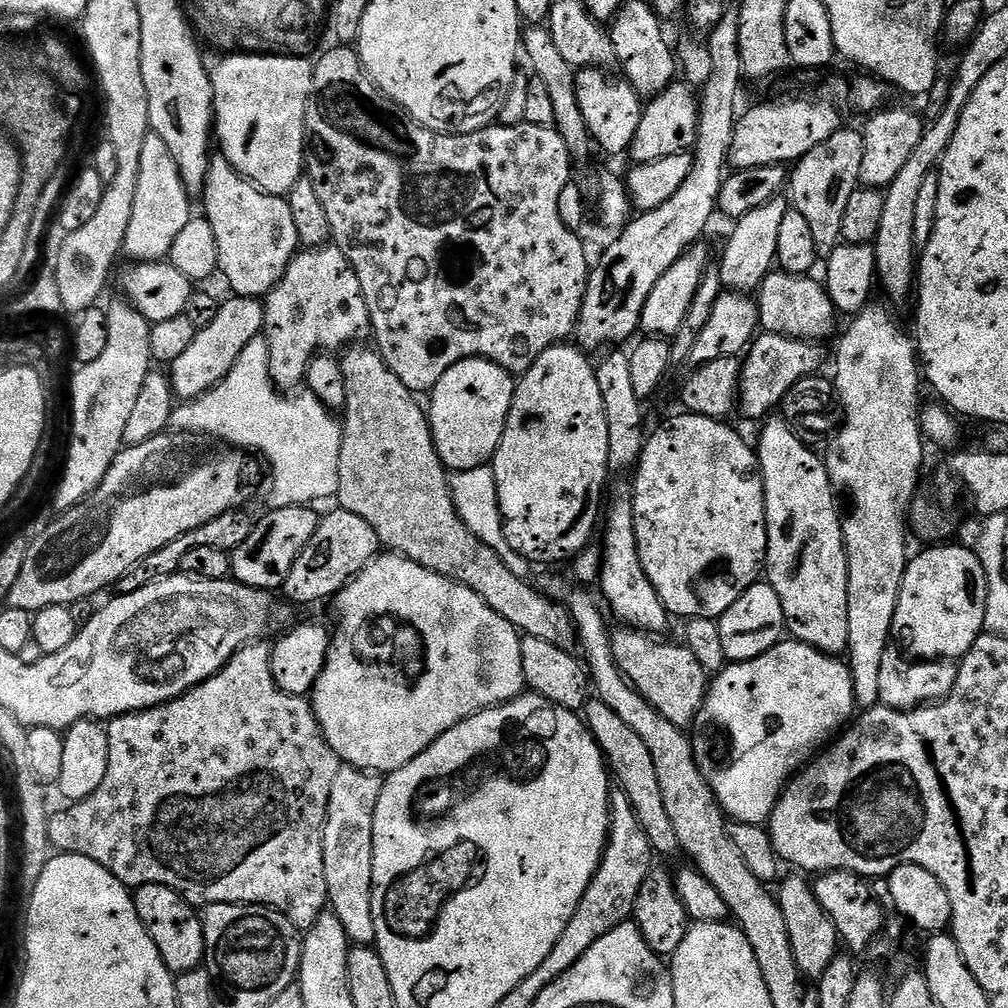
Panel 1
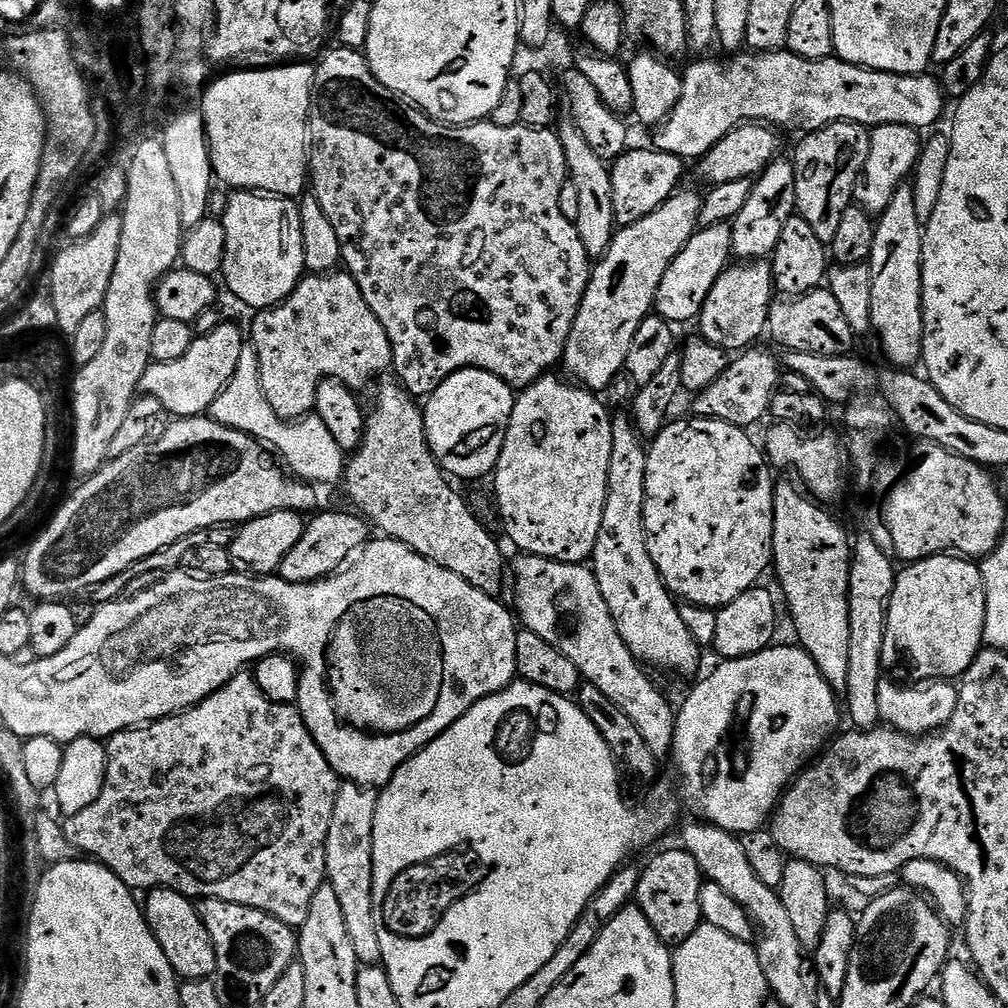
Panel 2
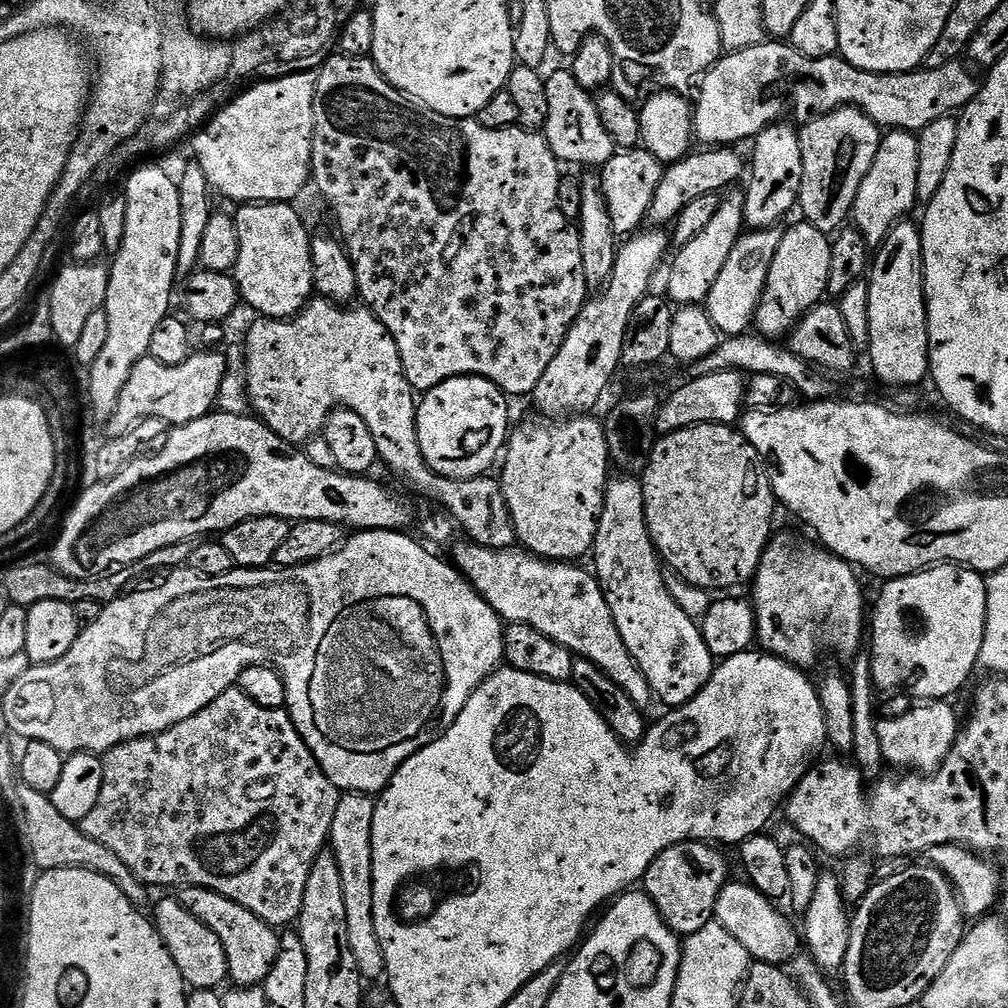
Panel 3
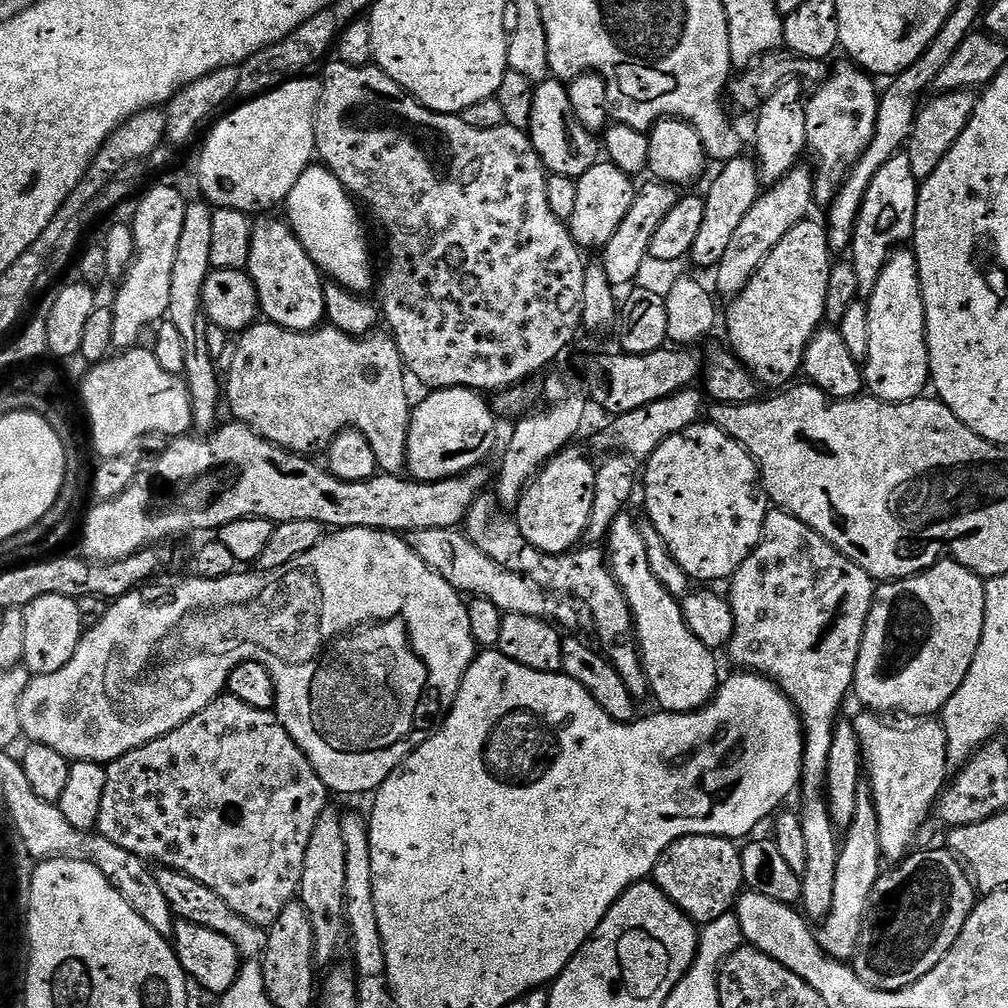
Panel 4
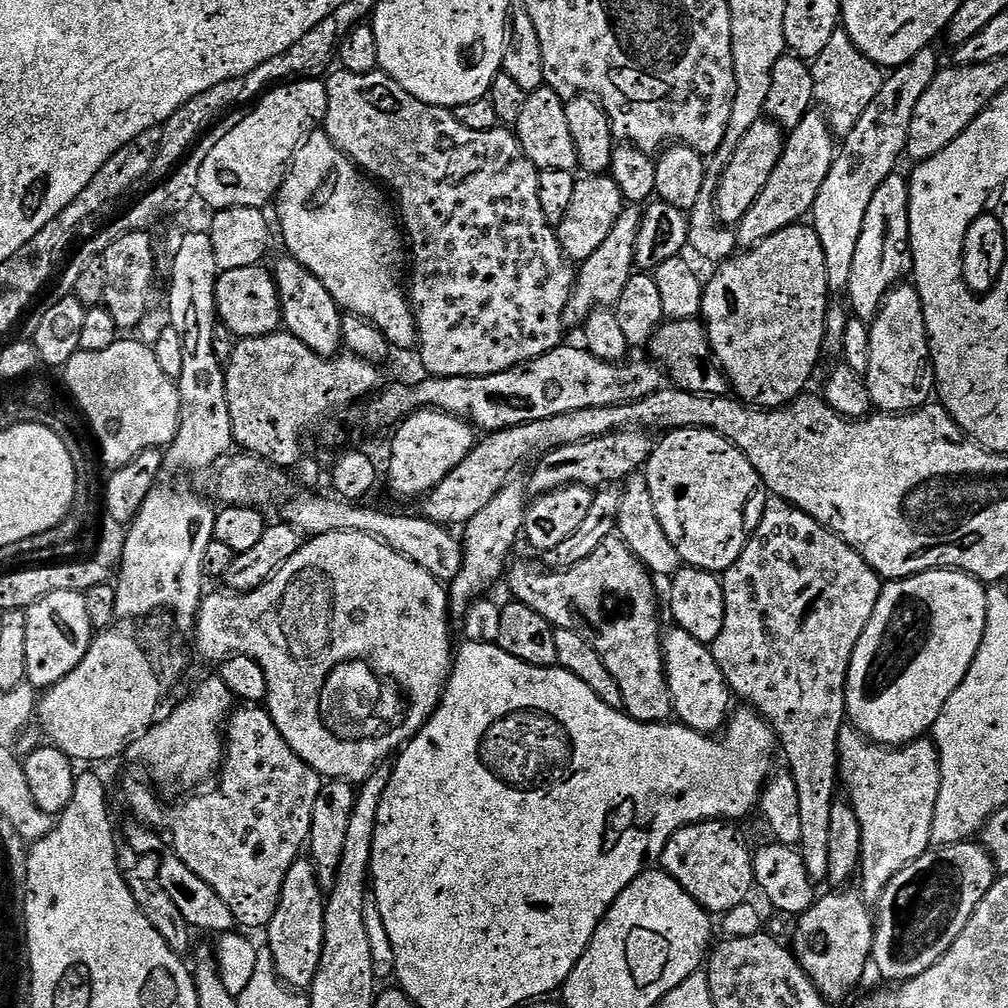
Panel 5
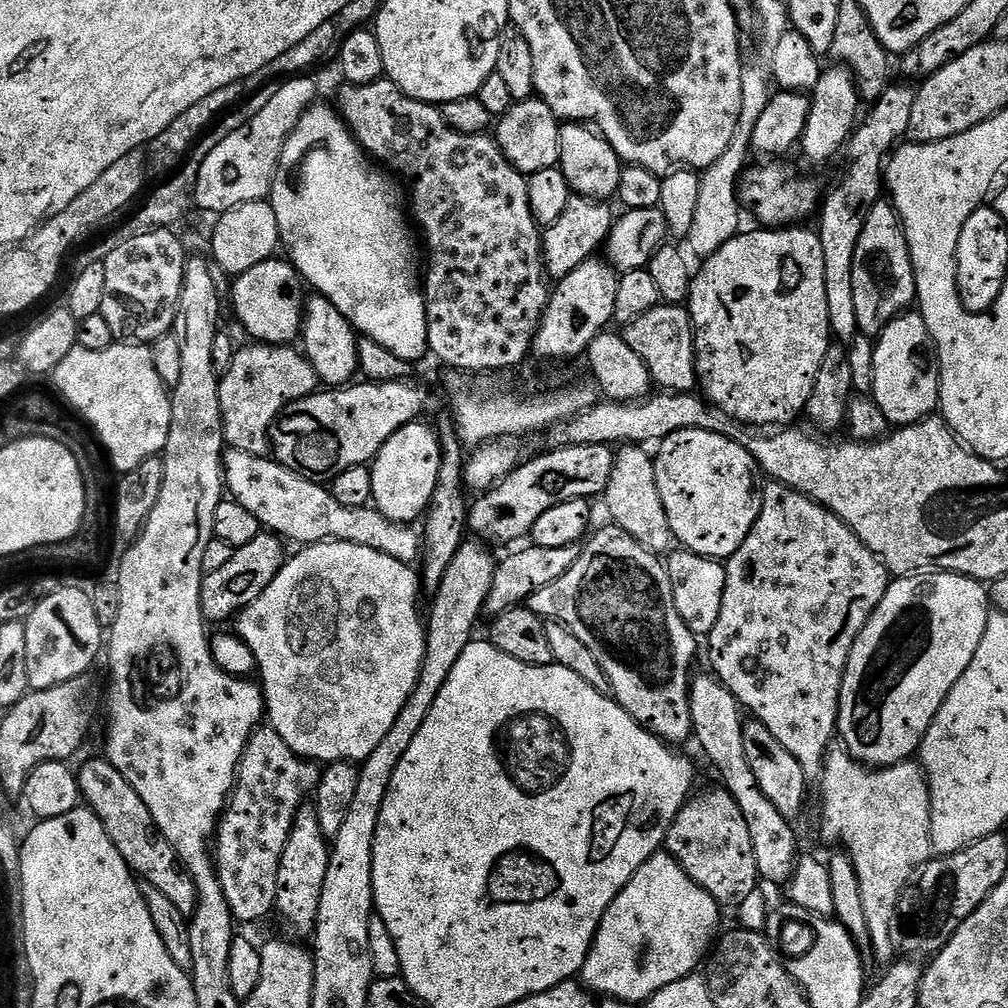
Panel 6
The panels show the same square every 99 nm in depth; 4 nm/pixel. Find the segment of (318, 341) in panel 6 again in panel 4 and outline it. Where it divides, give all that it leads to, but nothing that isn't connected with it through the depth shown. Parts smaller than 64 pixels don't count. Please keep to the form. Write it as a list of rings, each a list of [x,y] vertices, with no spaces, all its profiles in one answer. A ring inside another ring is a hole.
[[[283,219],[255,221],[246,269],[254,282],[263,319],[291,332],[314,332],[325,323],[325,277]]]

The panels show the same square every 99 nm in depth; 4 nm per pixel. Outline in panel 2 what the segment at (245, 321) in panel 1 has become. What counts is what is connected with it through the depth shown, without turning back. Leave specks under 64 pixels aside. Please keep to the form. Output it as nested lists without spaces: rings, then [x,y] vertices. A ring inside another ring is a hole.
[[[221,322],[210,334],[196,336],[190,350],[186,350],[182,358],[175,362],[149,364],[146,374],[142,374],[140,392],[158,398],[165,413],[173,417],[205,415],[218,398],[218,394],[222,394],[222,390],[234,378],[245,346],[246,336],[245,333],[244,336],[240,333],[239,326]]]

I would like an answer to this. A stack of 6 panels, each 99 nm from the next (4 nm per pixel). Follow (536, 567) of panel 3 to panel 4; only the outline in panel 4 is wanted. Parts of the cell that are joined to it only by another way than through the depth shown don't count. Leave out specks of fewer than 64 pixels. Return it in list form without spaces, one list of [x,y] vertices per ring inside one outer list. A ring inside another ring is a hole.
[[[455,528],[418,530],[407,533],[406,539],[414,554],[418,554],[418,558],[422,558],[426,566],[446,578],[446,582],[450,582],[450,586],[454,586],[461,594],[473,592],[474,595],[489,600],[494,607],[501,608],[499,611],[504,614],[530,614],[543,620],[551,618],[564,630],[576,630],[580,624],[582,608],[575,599],[561,598],[547,592],[528,577],[514,570],[506,570],[506,566],[498,566],[498,562],[482,554],[482,550],[478,550],[478,546],[474,546],[474,542],[470,542],[470,538],[464,535],[463,531]]]

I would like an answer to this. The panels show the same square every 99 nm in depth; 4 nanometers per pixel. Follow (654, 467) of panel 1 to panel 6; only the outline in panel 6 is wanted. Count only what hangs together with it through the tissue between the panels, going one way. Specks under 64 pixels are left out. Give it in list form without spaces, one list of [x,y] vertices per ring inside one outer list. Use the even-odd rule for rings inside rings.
[[[678,430],[678,434],[670,434],[666,439],[659,441],[657,448],[660,449],[655,449],[654,459],[656,462],[656,477],[658,478],[658,494],[662,494],[662,506],[666,506],[666,518],[670,518],[670,530],[675,543],[679,547],[689,548],[694,554],[702,554],[711,560],[727,562],[736,553],[738,546],[742,546],[742,542],[746,542],[746,534],[750,534],[750,530],[762,510],[764,489],[762,487],[762,473],[756,467],[756,459],[748,453],[747,448],[744,448],[738,442],[734,442],[722,434],[714,434],[710,430]]]

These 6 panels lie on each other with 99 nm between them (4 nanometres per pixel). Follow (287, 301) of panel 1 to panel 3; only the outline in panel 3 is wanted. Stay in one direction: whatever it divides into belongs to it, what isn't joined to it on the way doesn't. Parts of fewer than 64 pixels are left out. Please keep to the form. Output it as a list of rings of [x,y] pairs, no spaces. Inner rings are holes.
[[[313,298],[309,300],[308,307],[291,320],[256,318],[248,328],[248,340],[243,341],[251,411],[267,428],[274,430],[278,438],[288,444],[304,446],[309,440],[323,433],[326,418],[335,408],[352,408],[354,414],[358,414],[362,422],[370,426],[370,434],[374,434],[374,442],[378,442],[379,463],[385,464],[398,479],[405,480],[414,491],[425,492],[430,499],[437,500],[446,508],[444,510],[459,529],[461,526],[468,535],[465,537],[471,543],[487,548],[513,547],[517,538],[510,518],[510,506],[506,506],[504,491],[495,475],[485,474],[455,480],[449,476],[440,476],[424,460],[416,433],[418,400],[402,370],[398,346],[390,330],[382,326],[382,322],[373,312],[363,306],[356,307],[341,306],[323,298]]]

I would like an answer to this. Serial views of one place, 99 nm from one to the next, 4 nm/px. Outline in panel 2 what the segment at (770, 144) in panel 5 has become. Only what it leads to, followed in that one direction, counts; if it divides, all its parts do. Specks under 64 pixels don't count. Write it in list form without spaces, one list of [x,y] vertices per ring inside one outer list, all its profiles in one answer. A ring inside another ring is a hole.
[[[731,223],[715,224],[697,230],[690,238],[690,242],[686,242],[678,258],[670,262],[666,274],[662,274],[662,282],[658,286],[654,305],[655,315],[667,320],[673,326],[684,324],[687,320],[695,321],[710,290],[714,290],[714,282],[718,282],[718,278],[730,266],[732,259]]]

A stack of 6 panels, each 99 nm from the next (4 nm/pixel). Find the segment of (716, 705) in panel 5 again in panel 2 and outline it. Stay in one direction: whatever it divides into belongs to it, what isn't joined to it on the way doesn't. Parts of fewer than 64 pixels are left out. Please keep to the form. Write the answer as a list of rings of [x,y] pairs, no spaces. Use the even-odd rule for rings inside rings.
[[[613,415],[606,510],[602,514],[602,530],[598,530],[590,567],[596,576],[598,590],[602,590],[602,598],[606,598],[606,606],[610,606],[618,634],[630,651],[645,665],[653,664],[676,676],[692,676],[700,668],[701,645],[696,643],[694,634],[686,630],[680,604],[658,574],[658,566],[654,566],[654,558],[650,558],[646,546],[644,495],[647,461],[648,448],[636,431],[631,415]]]

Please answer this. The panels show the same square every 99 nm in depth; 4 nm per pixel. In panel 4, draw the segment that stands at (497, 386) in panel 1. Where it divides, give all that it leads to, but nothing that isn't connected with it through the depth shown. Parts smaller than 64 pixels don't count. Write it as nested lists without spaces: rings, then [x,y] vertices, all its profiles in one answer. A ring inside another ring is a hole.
[[[442,388],[427,393],[421,404],[417,403],[412,410],[410,434],[408,435],[407,475],[413,480],[445,480],[451,476],[460,476],[471,468],[483,465],[484,459],[492,452],[496,444],[497,413],[493,405],[488,404],[483,395],[475,388]]]

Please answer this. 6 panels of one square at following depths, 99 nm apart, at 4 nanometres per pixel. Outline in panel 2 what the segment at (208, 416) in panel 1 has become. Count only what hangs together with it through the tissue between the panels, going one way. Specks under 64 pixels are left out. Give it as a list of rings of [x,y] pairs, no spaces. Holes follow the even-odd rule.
[[[245,346],[242,350],[238,370],[222,390],[222,394],[218,394],[218,398],[213,402],[210,415],[213,420],[222,422],[234,430],[242,430],[273,449],[276,447],[284,455],[283,463],[305,482],[321,486],[320,484],[332,484],[335,480],[337,483],[344,475],[346,453],[340,449],[338,442],[334,442],[330,430],[326,430],[326,422],[322,422],[320,416],[309,414],[289,422],[274,414],[270,402],[266,402],[266,394],[262,394],[258,354],[251,346]]]

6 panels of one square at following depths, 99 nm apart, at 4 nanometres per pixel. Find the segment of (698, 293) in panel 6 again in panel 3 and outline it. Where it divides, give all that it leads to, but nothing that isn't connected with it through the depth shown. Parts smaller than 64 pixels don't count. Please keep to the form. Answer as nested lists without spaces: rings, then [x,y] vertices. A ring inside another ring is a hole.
[[[799,223],[784,232],[756,311],[755,331],[765,338],[787,337],[798,321],[825,299],[828,290],[832,240],[814,225]]]

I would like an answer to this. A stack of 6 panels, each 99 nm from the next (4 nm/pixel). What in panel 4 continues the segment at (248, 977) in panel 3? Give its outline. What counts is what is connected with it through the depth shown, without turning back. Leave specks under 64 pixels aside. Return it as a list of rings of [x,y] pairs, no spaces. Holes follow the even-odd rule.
[[[160,868],[156,872],[156,881],[158,886],[162,886],[162,894],[166,894],[166,902],[170,902],[173,914],[180,920],[189,920],[198,926],[206,926],[222,934],[222,938],[230,938],[230,942],[234,942],[241,957],[263,957],[268,941],[267,931],[254,922],[246,922],[242,914],[230,910],[230,906],[226,906],[226,902],[222,902],[222,898],[218,898],[218,894],[210,890],[210,886],[202,886],[202,882],[194,882],[188,876],[181,876],[170,868]]]

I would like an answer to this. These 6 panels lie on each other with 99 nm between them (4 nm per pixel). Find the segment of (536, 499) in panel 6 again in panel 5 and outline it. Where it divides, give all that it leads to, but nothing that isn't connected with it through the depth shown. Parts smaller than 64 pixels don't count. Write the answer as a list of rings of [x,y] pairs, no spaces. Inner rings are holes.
[[[629,430],[606,434],[602,438],[594,438],[586,442],[574,442],[574,446],[555,448],[553,452],[545,452],[535,461],[536,469],[532,477],[527,477],[526,487],[533,497],[545,496],[547,492],[556,492],[570,484],[583,484],[593,490],[601,486],[616,486],[637,475],[648,463],[654,447],[654,440],[647,431]]]

